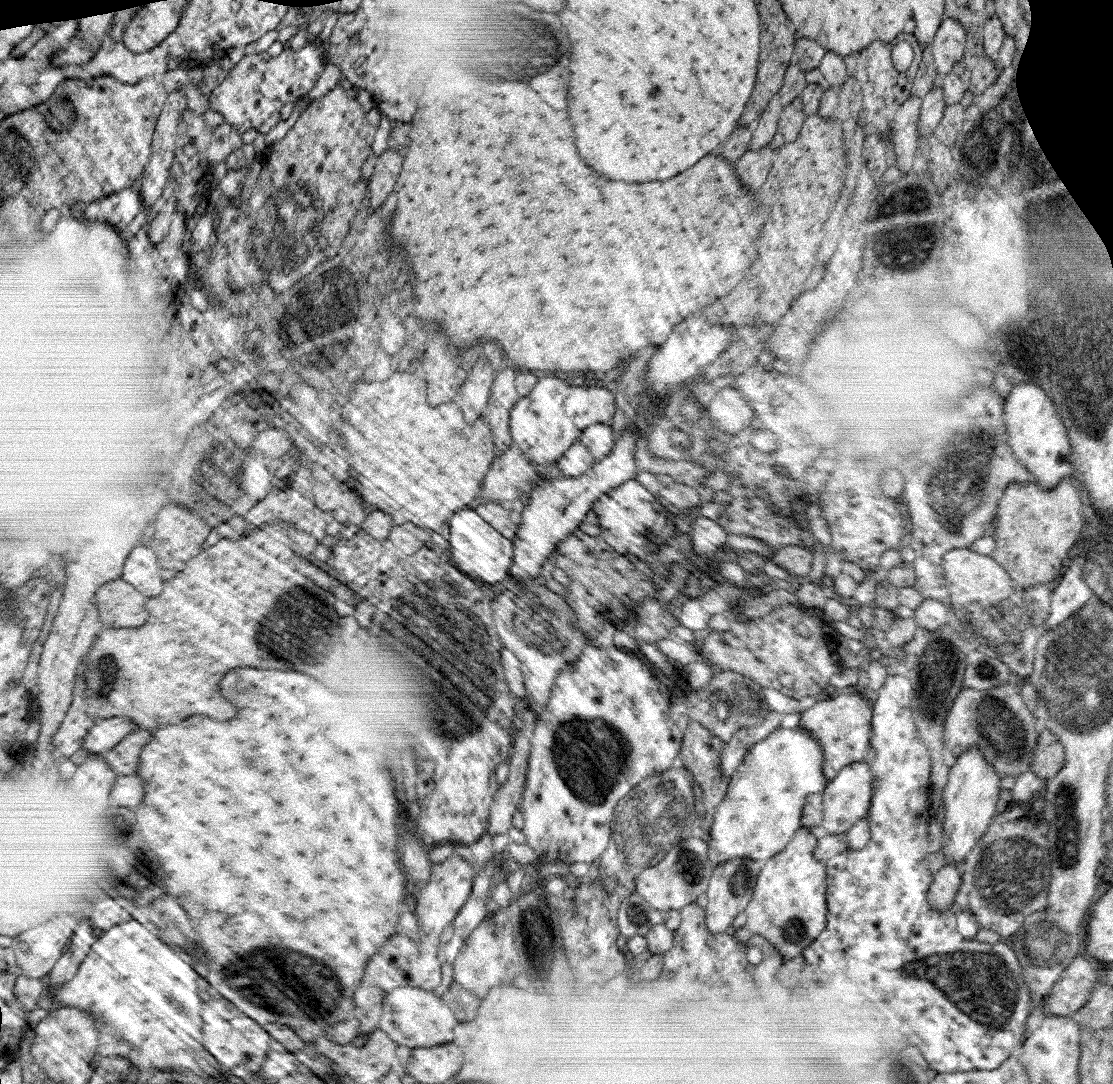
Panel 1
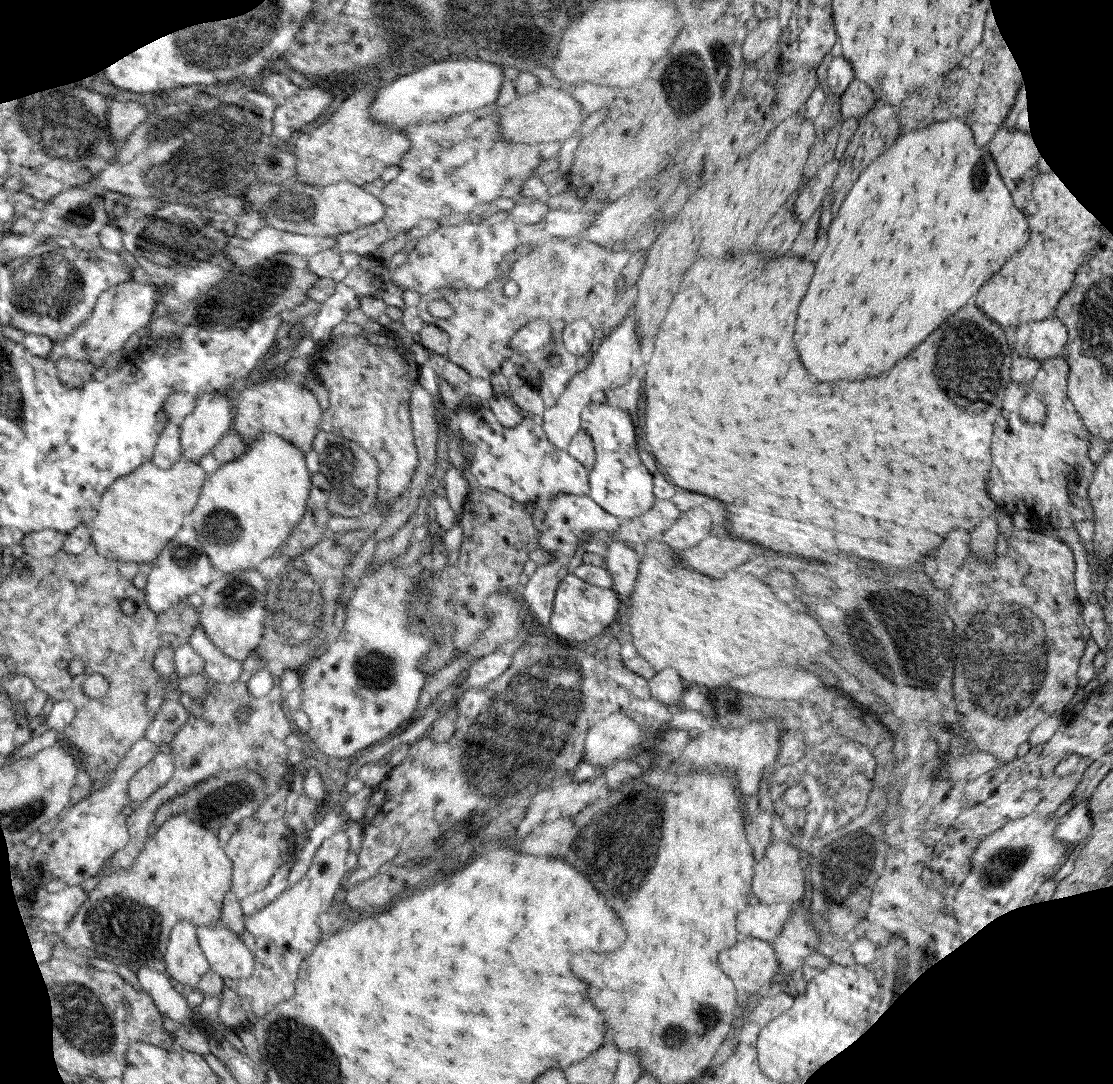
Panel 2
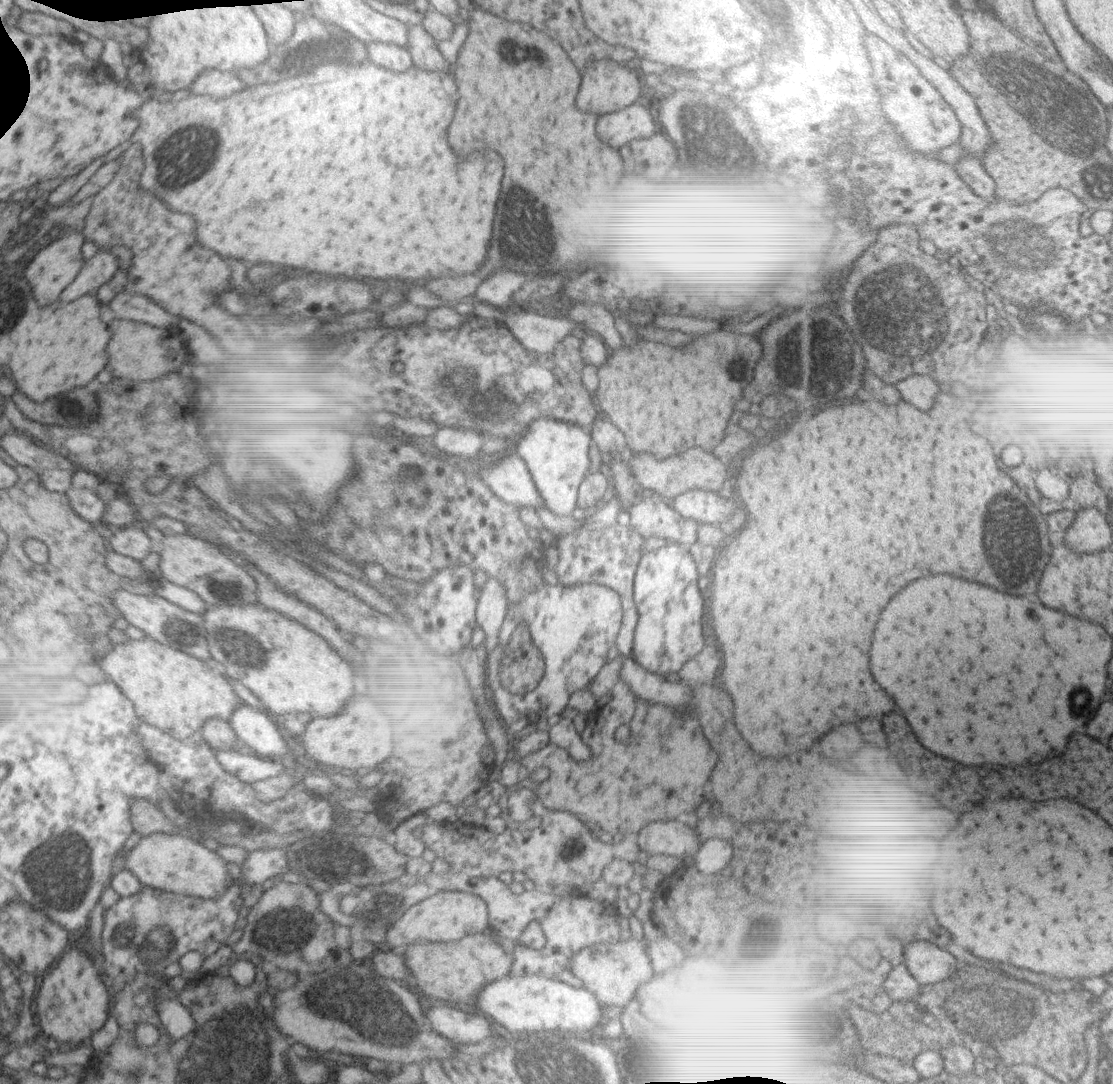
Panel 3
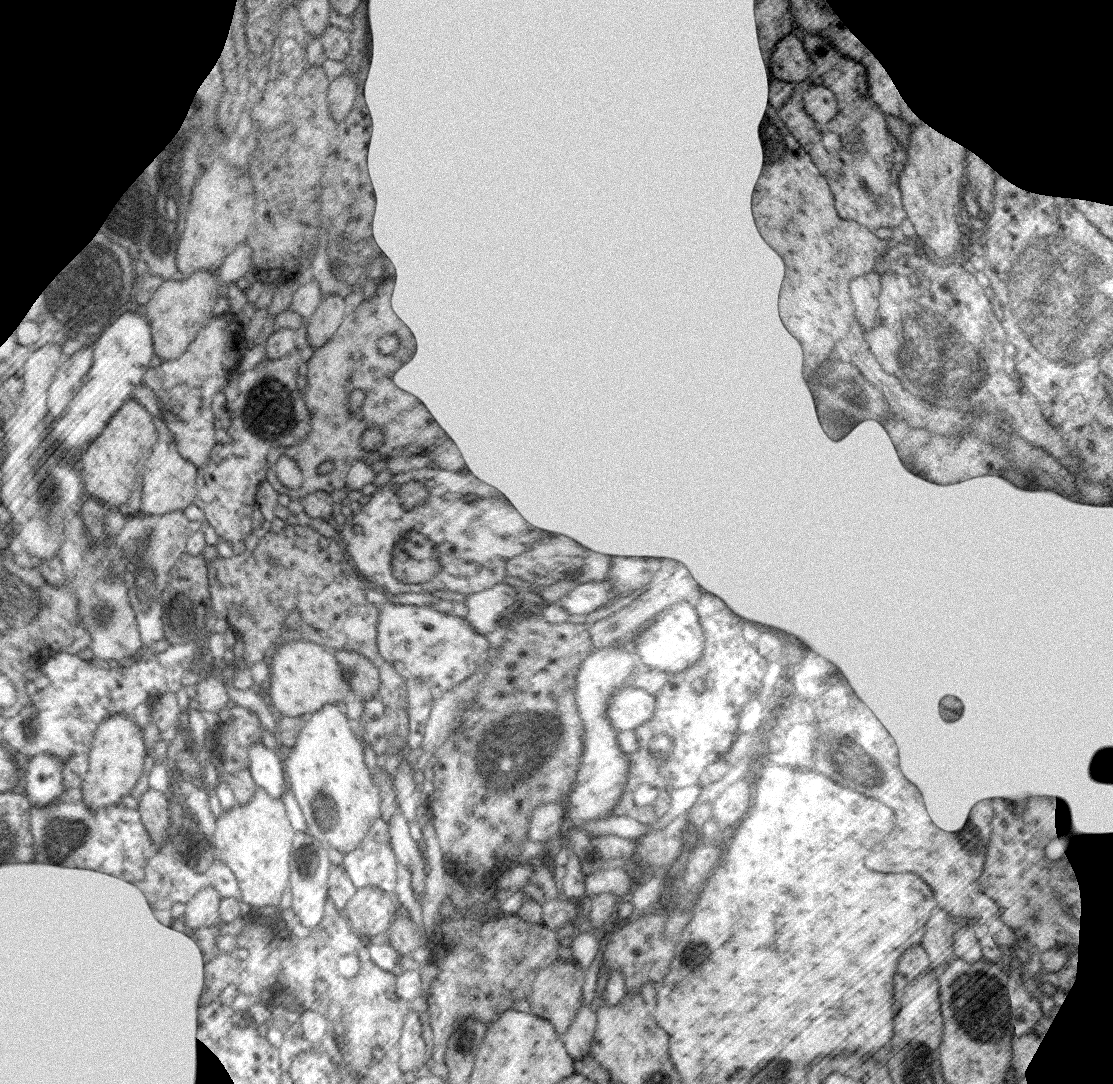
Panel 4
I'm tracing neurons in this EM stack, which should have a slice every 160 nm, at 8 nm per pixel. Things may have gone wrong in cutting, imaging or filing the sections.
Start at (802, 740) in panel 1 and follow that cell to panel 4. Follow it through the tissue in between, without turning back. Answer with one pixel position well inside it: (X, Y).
(325, 770)

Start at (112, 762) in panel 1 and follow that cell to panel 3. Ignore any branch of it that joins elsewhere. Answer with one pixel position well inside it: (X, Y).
(423, 52)

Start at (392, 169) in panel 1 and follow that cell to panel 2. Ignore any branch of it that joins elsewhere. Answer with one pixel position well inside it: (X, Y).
(948, 558)

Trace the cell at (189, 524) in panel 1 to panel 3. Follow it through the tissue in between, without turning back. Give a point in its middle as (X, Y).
(653, 157)

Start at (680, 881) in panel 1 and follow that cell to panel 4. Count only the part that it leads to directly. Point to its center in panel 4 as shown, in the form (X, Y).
(372, 862)

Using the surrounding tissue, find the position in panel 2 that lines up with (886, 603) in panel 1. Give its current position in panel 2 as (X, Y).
(369, 283)

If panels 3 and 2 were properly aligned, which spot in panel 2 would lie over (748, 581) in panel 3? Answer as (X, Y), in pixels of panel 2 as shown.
(695, 461)

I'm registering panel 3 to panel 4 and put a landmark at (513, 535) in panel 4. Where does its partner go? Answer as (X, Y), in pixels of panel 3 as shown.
(570, 591)

